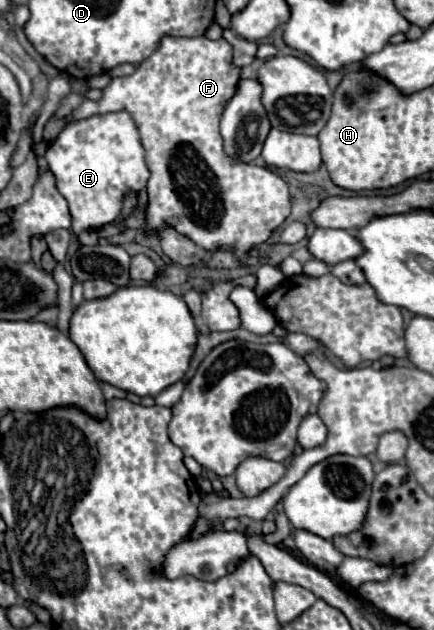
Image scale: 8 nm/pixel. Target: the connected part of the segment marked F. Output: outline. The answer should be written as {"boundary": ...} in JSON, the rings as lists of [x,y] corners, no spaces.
{"boundary":[[[205,35],[191,39],[163,37],[159,49],[145,59],[133,75],[113,79],[103,89],[103,97],[99,101],[85,99],[75,111],[71,111],[71,115],[67,115],[67,121],[71,123],[109,111],[131,113],[145,147],[145,163],[151,171],[147,183],[149,203],[145,207],[143,229],[159,235],[161,229],[171,227],[207,251],[231,249],[235,259],[245,263],[249,259],[249,251],[255,245],[265,243],[271,233],[285,223],[291,213],[291,197],[287,183],[277,173],[265,167],[243,163],[225,153],[223,137],[219,133],[219,119],[239,81],[239,69],[231,65],[231,57],[233,47],[225,39],[211,41]]]}

